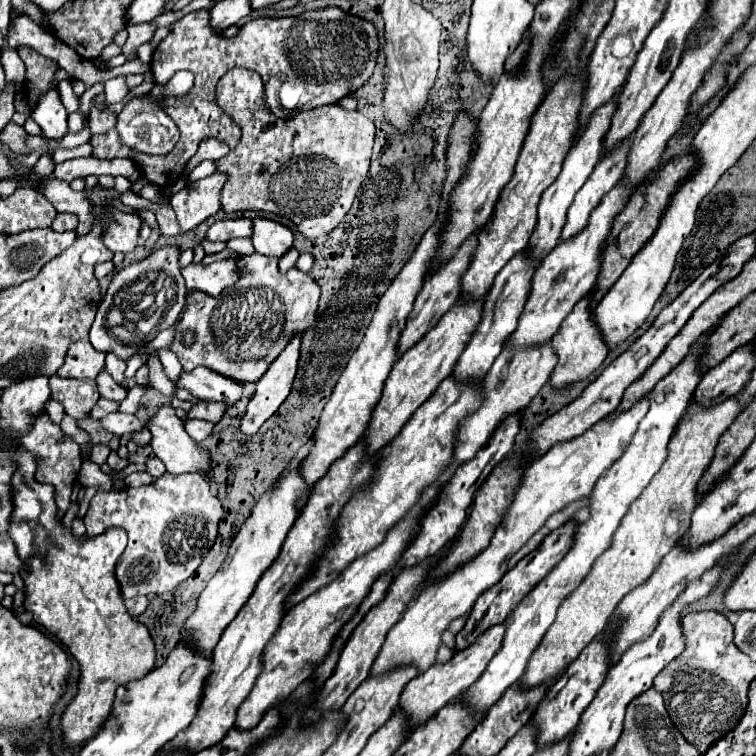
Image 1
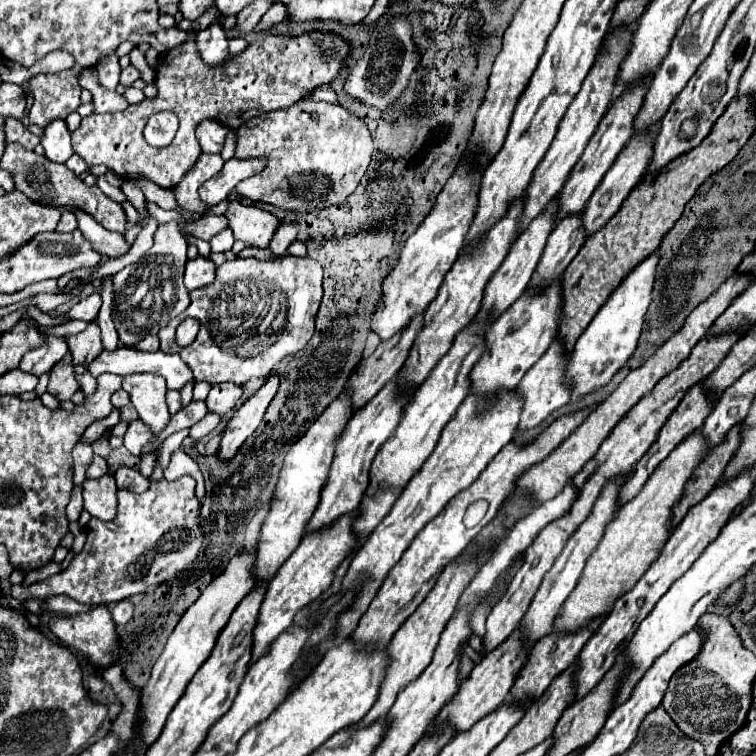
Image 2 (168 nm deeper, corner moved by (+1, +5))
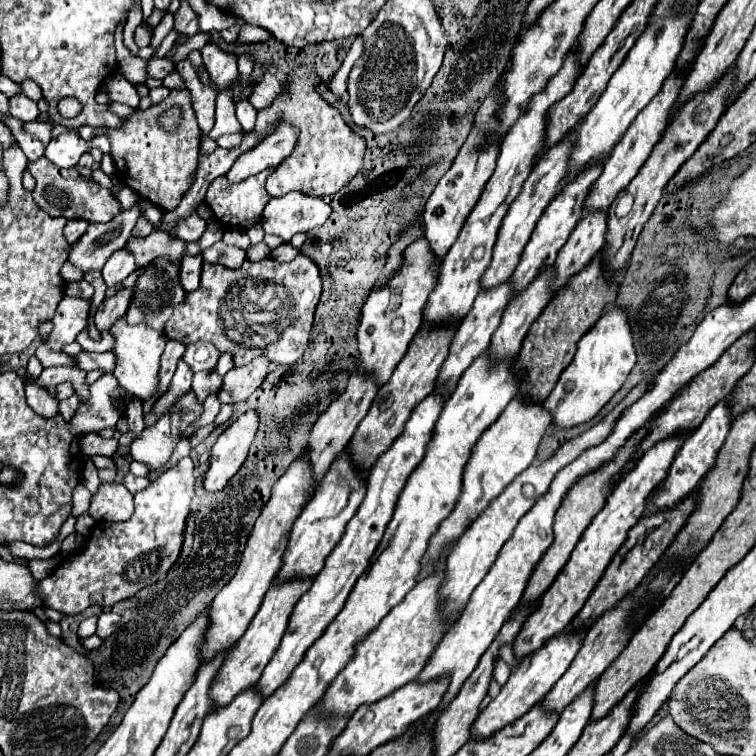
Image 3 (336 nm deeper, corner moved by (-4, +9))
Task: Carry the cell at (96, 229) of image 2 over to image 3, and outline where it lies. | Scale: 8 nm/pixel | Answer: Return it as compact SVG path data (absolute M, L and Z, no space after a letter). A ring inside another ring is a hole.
M153 229L153 233L147 239L131 237L127 247L129 247L129 251L133 251L137 265L141 265L141 267L155 265L155 261L159 257L163 257L171 263L177 263L185 257L185 243L181 243L179 239L173 239L169 233L157 231L157 229Z

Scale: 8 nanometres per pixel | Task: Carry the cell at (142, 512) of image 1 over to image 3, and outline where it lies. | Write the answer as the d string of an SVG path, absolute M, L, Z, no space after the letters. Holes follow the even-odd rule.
M185 457L177 467L163 471L147 489L135 493L135 513L129 521L97 523L85 547L63 559L55 573L41 581L45 605L63 615L77 615L91 605L111 607L159 581L181 553L185 521L195 495L193 467L191 457Z

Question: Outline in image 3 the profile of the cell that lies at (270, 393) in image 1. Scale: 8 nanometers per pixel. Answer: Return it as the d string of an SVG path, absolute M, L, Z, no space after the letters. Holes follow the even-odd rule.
M247 411L235 423L231 423L217 439L211 449L209 469L203 477L203 489L209 493L217 493L227 487L233 475L243 465L249 445L257 431L257 413Z

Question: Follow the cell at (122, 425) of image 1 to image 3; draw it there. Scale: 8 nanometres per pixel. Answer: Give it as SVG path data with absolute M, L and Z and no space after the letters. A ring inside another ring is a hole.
M163 415L157 425L145 427L145 435L141 439L135 439L131 443L131 455L135 461L145 463L149 467L149 473L165 469L179 437L171 435L169 417Z

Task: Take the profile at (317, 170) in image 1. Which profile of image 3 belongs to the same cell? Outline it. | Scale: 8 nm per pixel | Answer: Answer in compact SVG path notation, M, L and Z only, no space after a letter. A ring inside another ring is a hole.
M293 65L287 79L285 91L275 97L275 101L257 111L255 131L259 135L269 135L273 129L265 129L281 115L281 121L293 123L299 127L299 143L289 159L285 159L275 173L267 179L267 193L271 197L281 197L289 191L299 191L313 197L327 197L337 193L349 183L363 165L365 155L365 139L351 131L341 119L335 107L329 107L315 90L314 81L317 71L309 65Z

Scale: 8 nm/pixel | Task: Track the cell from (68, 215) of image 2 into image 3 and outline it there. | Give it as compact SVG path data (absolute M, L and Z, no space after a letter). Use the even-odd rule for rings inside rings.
M79 219L67 221L67 225L65 225L65 237L67 237L67 241L69 241L71 245L77 243L77 241L81 239L81 235L87 231L87 227L89 227L89 223L79 221Z

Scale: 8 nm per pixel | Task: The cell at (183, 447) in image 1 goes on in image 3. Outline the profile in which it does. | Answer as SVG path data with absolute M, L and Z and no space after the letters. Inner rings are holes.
M119 319L117 323L113 323L113 327L109 329L109 333L113 335L113 347L111 351L117 357L115 363L115 379L119 381L119 385L127 391L133 391L133 395L137 395L139 399L149 399L157 387L157 373L159 373L159 357L165 349L167 343L167 335L163 331L155 331L151 329L147 323L137 323L137 325L129 325L125 319Z

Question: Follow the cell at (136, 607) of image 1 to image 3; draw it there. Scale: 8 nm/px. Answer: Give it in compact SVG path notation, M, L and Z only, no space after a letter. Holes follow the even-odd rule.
M103 613L97 621L95 635L99 635L101 639L107 639L119 627L119 619L121 619L121 615L117 615L117 613Z

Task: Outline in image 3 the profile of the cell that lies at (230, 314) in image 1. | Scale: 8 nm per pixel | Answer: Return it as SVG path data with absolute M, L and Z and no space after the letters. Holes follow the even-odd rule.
M301 253L291 263L279 263L267 257L257 263L245 261L235 271L223 265L203 263L199 289L187 293L185 301L173 309L165 325L165 335L183 345L209 341L221 353L231 351L235 367L249 363L257 355L265 355L279 365L293 365L307 349L319 297L319 269Z

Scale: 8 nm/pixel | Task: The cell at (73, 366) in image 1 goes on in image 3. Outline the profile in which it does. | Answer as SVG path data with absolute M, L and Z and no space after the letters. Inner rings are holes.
M133 287L121 289L117 295L107 297L107 299L97 307L97 311L95 311L95 327L99 329L99 333L109 331L109 327L127 313L129 303L131 303L131 299L133 299L133 293L135 293Z

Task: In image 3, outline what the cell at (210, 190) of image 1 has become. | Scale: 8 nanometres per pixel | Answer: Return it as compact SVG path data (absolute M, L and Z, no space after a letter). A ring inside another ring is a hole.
M281 123L273 135L265 137L257 145L257 149L247 151L245 155L241 155L241 159L237 159L237 163L227 173L227 179L239 183L269 167L277 167L293 153L297 139L299 139L297 127L289 123Z

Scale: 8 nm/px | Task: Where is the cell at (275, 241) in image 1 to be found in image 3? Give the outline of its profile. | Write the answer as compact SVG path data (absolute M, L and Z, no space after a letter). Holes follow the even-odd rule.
M265 169L241 183L231 183L225 177L217 177L205 195L205 203L225 227L249 229L259 223L269 195L265 191L265 179L275 169Z

